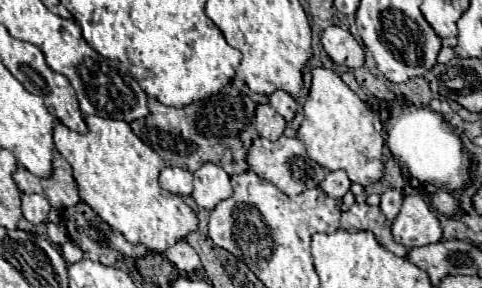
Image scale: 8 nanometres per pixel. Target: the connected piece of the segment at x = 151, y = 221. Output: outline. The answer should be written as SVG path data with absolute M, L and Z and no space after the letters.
M84 116L86 122L86 132L72 132L68 130L60 120L54 124L54 146L56 150L68 160L74 172L74 180L78 184L80 198L104 220L108 222L114 230L118 230L128 242L132 244L144 244L148 250L154 252L164 252L168 246L174 242L182 240L186 234L196 230L196 214L184 204L184 200L158 184L158 176L164 170L164 162L160 156L146 146L130 128L128 122L118 122L118 120L106 120L100 116Z

